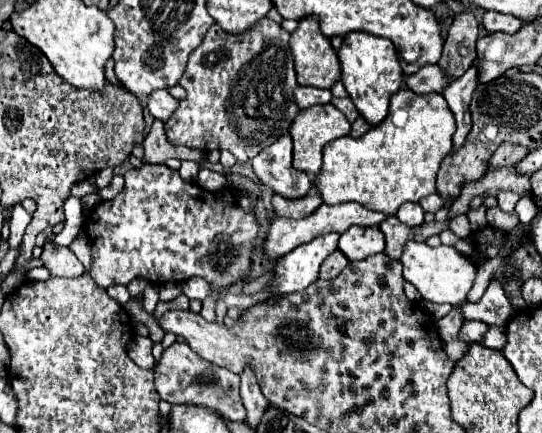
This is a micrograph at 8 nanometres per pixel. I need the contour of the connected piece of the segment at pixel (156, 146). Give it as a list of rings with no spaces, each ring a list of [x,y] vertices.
[[[155,120],[145,142],[145,158],[143,162],[147,164],[165,164],[167,158],[179,158],[179,160],[193,160],[197,164],[205,162],[205,154],[197,152],[195,148],[185,148],[185,146],[171,146],[165,138],[165,124],[161,120]]]

